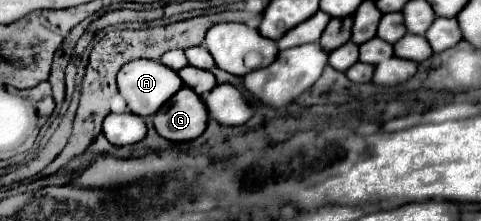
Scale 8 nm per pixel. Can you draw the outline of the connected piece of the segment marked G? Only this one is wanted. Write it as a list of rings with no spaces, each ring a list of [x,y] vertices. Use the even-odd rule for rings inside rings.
[[[182,87],[154,115],[154,127],[160,137],[182,143],[200,137],[208,123],[204,101],[188,87]]]

